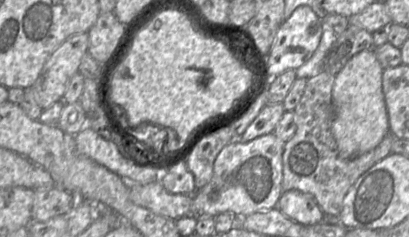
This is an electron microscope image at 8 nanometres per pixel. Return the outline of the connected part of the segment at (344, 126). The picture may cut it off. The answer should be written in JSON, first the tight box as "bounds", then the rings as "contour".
{"bounds":[332,49,390,159],"contour":[[[367,49],[355,54],[334,78],[332,134],[344,159],[353,159],[373,150],[390,133],[382,91],[383,70],[375,50]]]}

